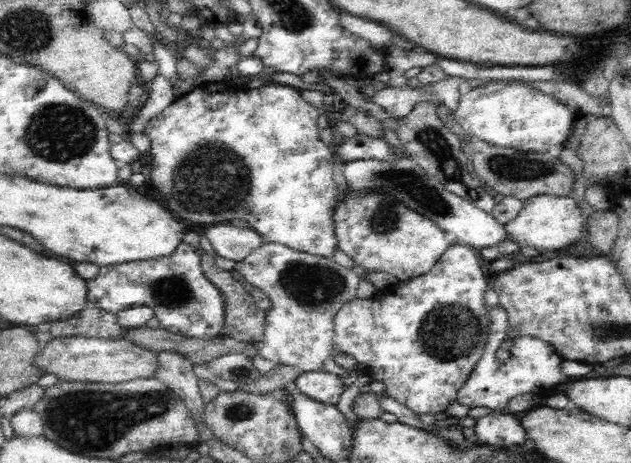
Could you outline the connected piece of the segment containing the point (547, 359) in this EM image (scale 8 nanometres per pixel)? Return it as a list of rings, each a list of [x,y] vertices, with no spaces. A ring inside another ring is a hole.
[[[495,306],[488,309],[489,336],[484,353],[480,361],[476,363],[474,370],[468,378],[467,384],[457,395],[460,403],[472,407],[483,406],[493,411],[507,411],[508,402],[518,395],[532,393],[534,395],[548,391],[548,388],[555,389],[557,385],[566,380],[564,372],[561,370],[563,358],[548,343],[540,341],[533,337],[519,337],[511,339],[513,346],[510,350],[510,356],[502,362],[498,360],[496,352],[506,338],[506,332],[509,332],[508,314],[502,306]]]

